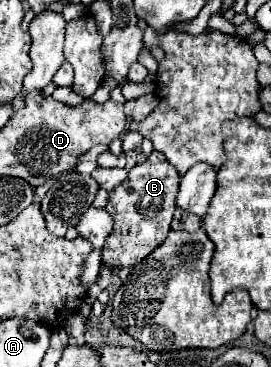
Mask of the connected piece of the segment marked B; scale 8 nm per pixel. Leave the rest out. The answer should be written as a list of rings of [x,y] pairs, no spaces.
[[[153,151],[143,165],[129,171],[127,179],[109,195],[105,211],[113,217],[113,233],[105,241],[103,263],[109,267],[133,267],[147,253],[167,239],[169,225],[175,213],[175,197],[179,189],[179,173],[163,153]]]

